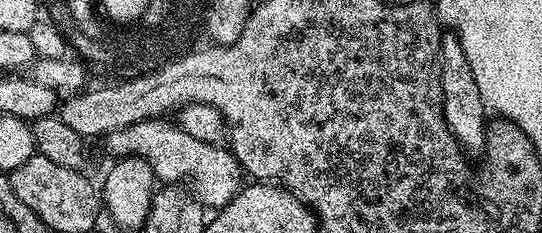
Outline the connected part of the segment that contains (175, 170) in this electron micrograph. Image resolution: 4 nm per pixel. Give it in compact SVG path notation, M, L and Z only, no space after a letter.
M164 117L143 119L129 127L108 132L106 142L109 153L112 157L144 159L161 184L187 184L205 208L219 209L227 205L242 186L242 168L235 155L227 146L198 141L175 122L167 123L166 120Z

